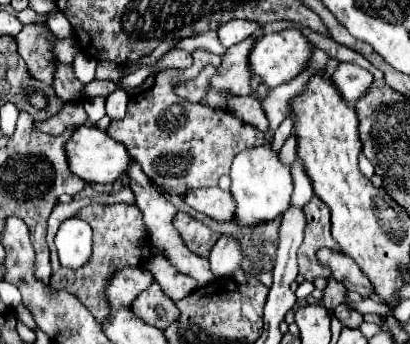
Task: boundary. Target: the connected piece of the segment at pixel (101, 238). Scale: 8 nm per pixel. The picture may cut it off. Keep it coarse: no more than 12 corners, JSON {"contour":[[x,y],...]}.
{"contour":[[86,205],[76,215],[94,231],[92,259],[52,273],[98,323],[106,279],[142,263],[150,233],[136,205]]}

